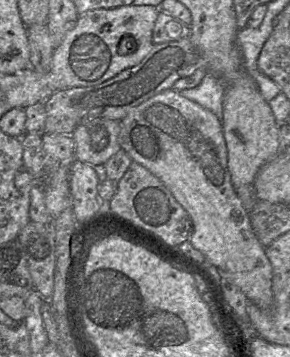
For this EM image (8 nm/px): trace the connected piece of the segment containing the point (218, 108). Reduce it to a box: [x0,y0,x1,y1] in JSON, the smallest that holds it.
[178,72,225,123]

